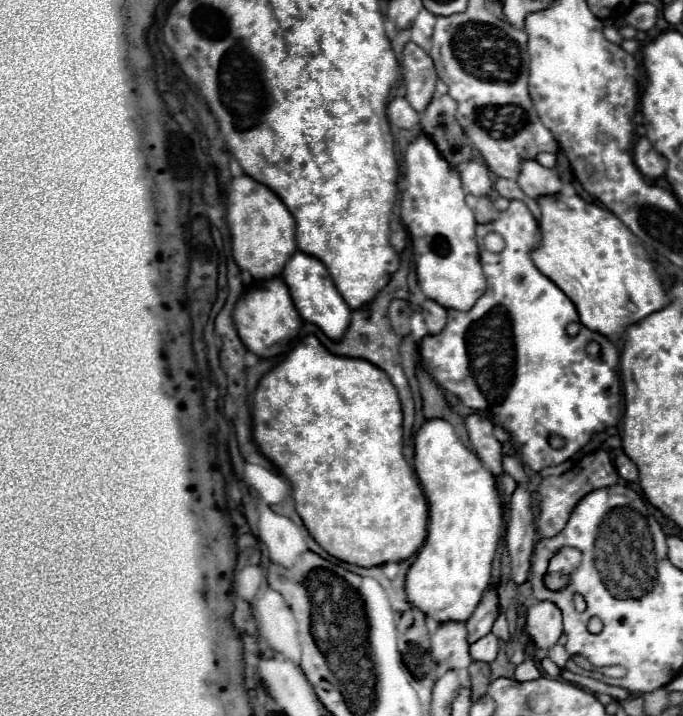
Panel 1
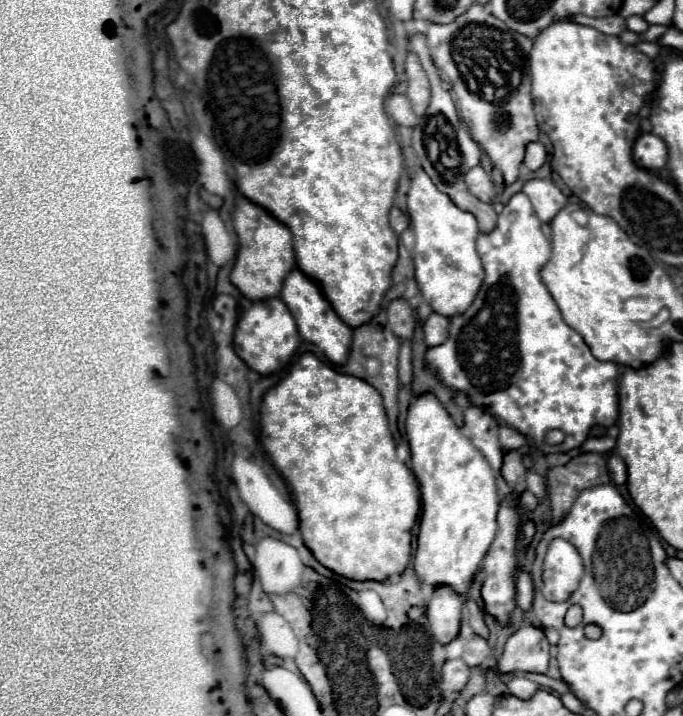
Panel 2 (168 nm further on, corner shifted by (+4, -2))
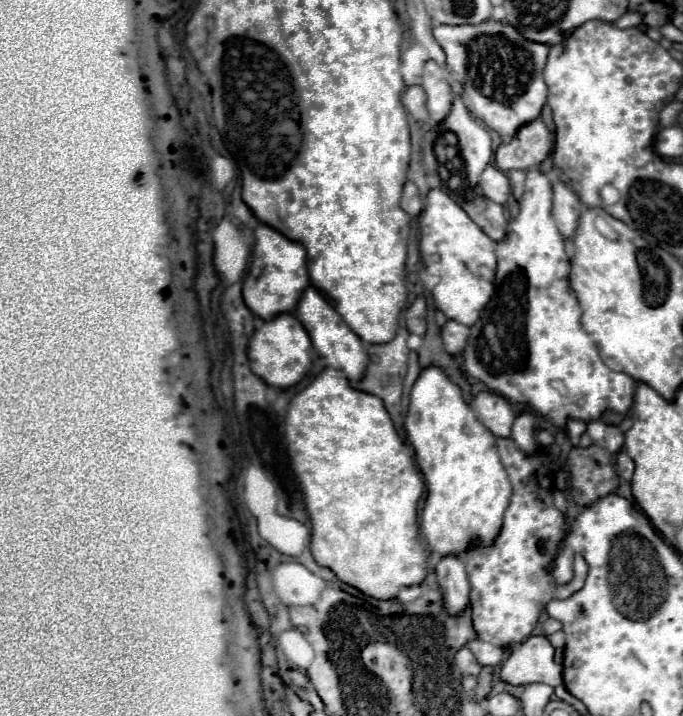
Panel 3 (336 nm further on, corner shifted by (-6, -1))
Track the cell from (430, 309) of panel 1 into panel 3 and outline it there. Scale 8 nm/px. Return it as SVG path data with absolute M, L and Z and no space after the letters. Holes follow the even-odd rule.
M447 320L447 324L441 328L441 340L449 354L459 354L463 350L467 340L467 330L469 330L467 326L455 320Z

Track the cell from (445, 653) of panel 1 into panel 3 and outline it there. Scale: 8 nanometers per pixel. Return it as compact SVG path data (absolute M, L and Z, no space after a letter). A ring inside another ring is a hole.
M459 556L441 558L435 568L435 574L443 594L445 612L449 616L459 616L469 606L469 592L471 592L463 560Z

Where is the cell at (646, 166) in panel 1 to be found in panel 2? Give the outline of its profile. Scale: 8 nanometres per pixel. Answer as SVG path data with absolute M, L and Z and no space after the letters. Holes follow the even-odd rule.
M641 133L633 147L633 157L639 167L657 171L667 163L667 145L661 137L653 133Z

